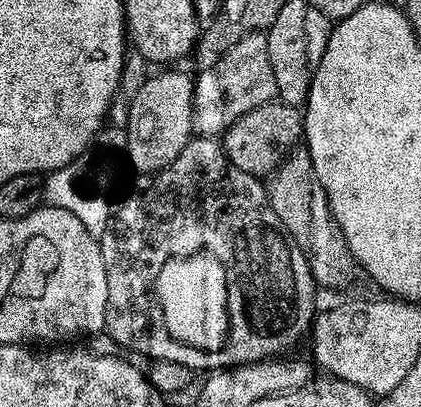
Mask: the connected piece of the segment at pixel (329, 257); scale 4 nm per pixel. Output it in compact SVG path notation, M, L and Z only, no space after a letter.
M298 146L281 161L281 165L268 177L267 191L271 210L279 214L279 222L283 222L291 238L295 238L303 250L314 285L318 289L347 287L353 280L353 272L358 271L357 261L347 246L347 238L343 238L339 222L335 222L308 148Z

